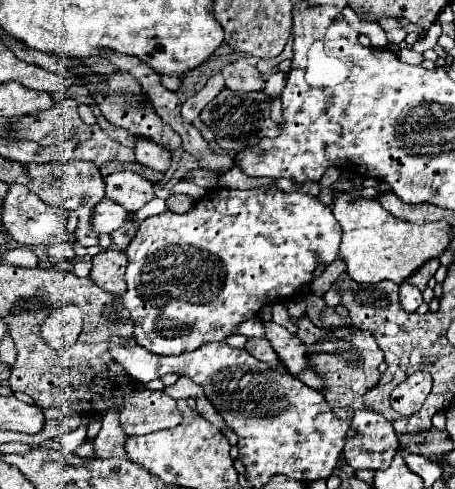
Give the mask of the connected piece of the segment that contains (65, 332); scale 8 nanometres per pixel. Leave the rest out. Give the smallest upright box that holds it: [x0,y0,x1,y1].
[42,304,84,350]

